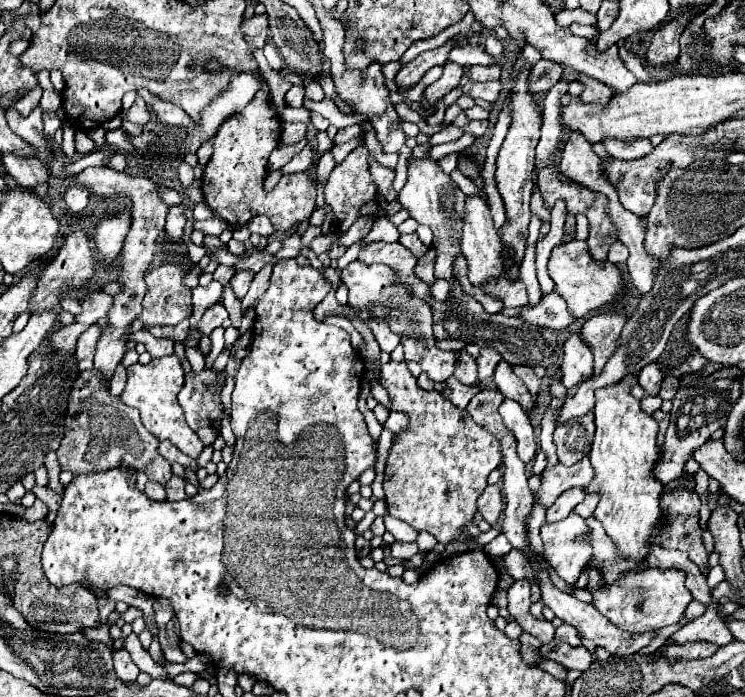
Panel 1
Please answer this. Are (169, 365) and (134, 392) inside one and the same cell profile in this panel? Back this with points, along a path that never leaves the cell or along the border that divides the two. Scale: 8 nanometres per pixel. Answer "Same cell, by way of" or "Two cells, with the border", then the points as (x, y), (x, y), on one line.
Same cell, by way of (157, 385)

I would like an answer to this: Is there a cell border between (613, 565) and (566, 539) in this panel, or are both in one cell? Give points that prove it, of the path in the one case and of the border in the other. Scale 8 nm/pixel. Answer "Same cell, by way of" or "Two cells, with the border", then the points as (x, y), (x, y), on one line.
Two cells, with the border (575, 585), (576, 580), (580, 577), (584, 566), (587, 565), (592, 555), (592, 547), (586, 539), (588, 525), (585, 519)

